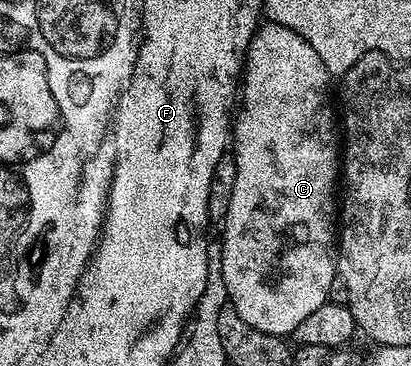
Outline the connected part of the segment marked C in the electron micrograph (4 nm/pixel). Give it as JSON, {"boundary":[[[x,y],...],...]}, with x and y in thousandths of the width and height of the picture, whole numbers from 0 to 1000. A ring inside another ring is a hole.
{"boundary":[[[662,55],[633,66],[601,142],[601,164],[586,213],[586,295],[567,331],[567,426],[577,445],[577,492],[567,500],[567,544],[557,544],[557,577],[538,607],[538,623],[543,623],[538,730],[552,787],[552,820],[572,842],[577,861],[586,861],[586,872],[596,872],[596,883],[606,883],[606,893],[625,893],[625,904],[645,904],[686,923],[715,913],[730,883],[740,872],[752,872],[752,858],[759,850],[771,850],[771,839],[781,839],[798,822],[800,781],[810,776],[810,762],[820,754],[820,497],[830,484],[830,374],[820,361],[818,311],[815,320],[805,311],[805,287],[796,279],[796,219],[800,219],[800,202],[791,172],[781,172],[781,150],[771,150],[771,139],[762,139],[762,128],[752,128],[752,117],[742,117],[742,107],[732,107],[732,96],[723,96],[723,85],[691,68],[676,68],[672,57]],[[616,615],[650,615],[645,620],[650,658],[586,658],[591,637],[601,637],[601,626]],[[708,615],[713,615],[713,637],[727,642],[742,631],[757,642],[752,669],[732,675],[727,686],[708,686],[698,675],[703,658],[693,648],[708,642]],[[591,669],[630,669],[630,686],[591,691],[591,686],[582,686],[582,680],[591,680]]]}

